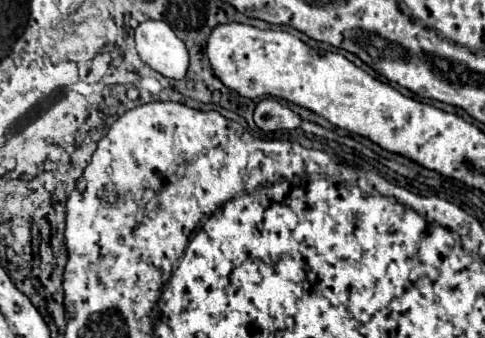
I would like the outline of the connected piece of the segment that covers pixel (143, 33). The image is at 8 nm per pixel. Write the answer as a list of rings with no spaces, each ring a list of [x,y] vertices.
[[[141,22],[135,28],[135,44],[141,60],[149,64],[155,72],[173,80],[181,80],[187,74],[187,48],[165,22]]]

